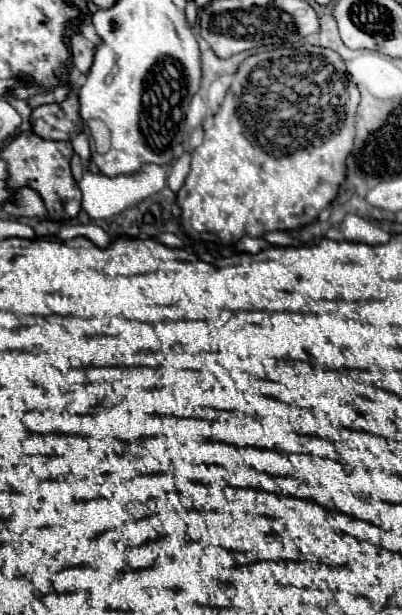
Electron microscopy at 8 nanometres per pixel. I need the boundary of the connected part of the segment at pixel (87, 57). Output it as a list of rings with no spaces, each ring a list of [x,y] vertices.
[[[74,33],[70,39],[70,49],[72,49],[72,63],[82,75],[86,75],[92,67],[96,45],[92,45],[86,37],[82,37],[82,33]]]

